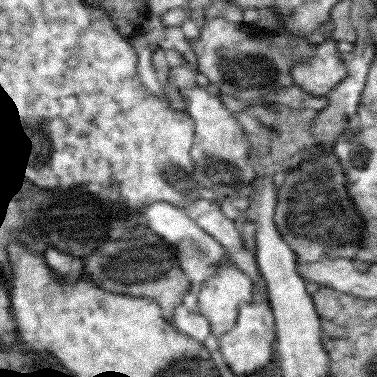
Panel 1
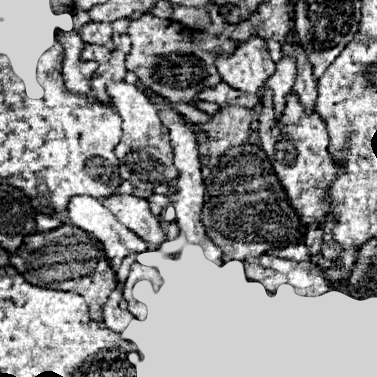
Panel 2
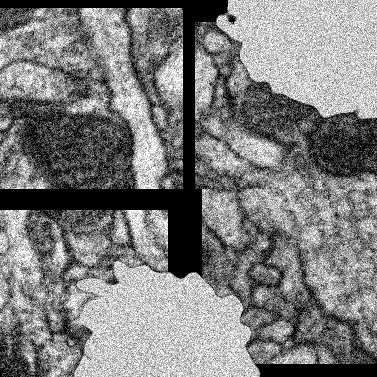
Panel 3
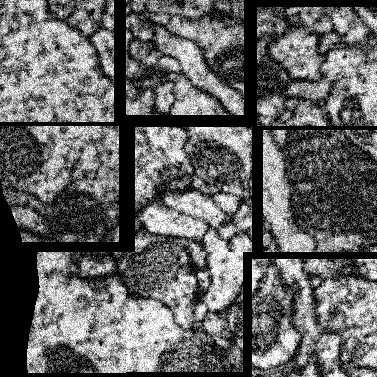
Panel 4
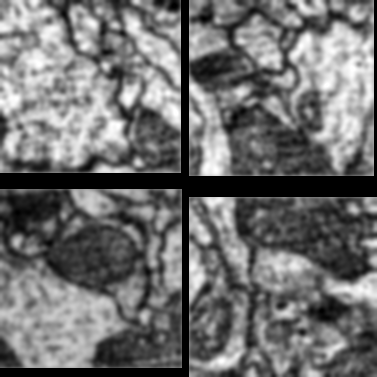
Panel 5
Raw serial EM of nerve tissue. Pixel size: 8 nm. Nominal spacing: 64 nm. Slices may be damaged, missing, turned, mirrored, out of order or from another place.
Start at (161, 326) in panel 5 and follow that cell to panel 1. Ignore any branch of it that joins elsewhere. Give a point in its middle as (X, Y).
(193, 326)

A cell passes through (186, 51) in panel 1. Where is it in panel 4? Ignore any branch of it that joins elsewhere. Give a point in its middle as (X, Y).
(142, 28)

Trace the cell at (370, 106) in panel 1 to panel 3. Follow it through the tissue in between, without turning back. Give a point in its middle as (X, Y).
(32, 323)

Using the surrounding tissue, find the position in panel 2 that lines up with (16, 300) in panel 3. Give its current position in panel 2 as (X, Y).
(311, 75)

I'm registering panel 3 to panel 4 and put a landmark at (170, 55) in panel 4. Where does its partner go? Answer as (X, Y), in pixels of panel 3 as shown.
(239, 271)

